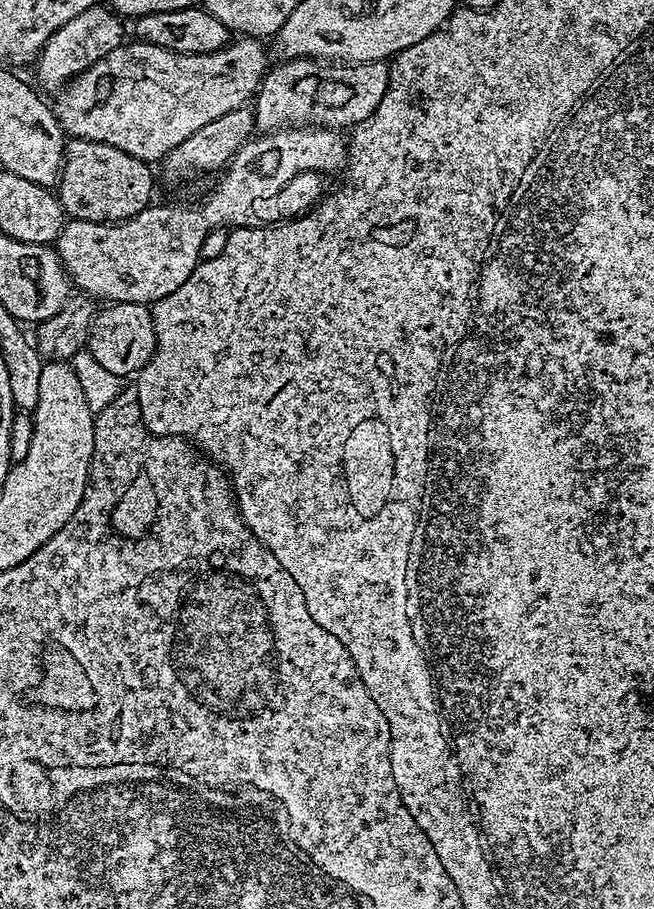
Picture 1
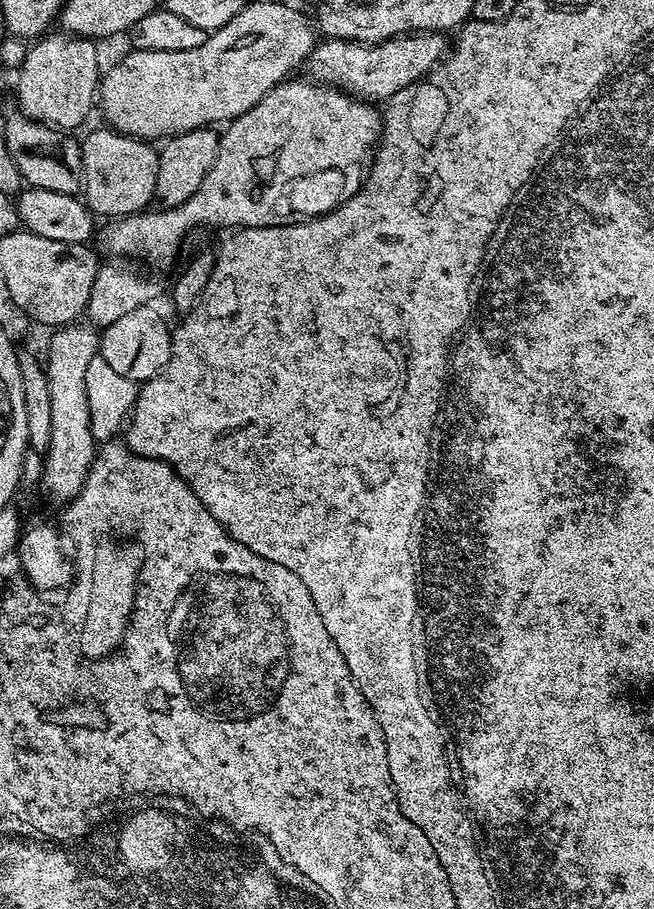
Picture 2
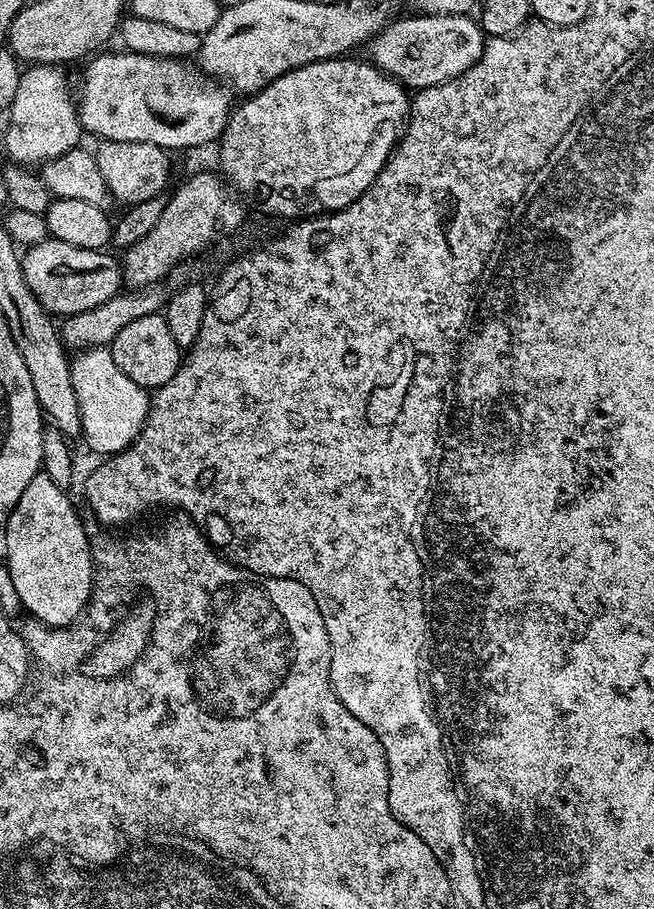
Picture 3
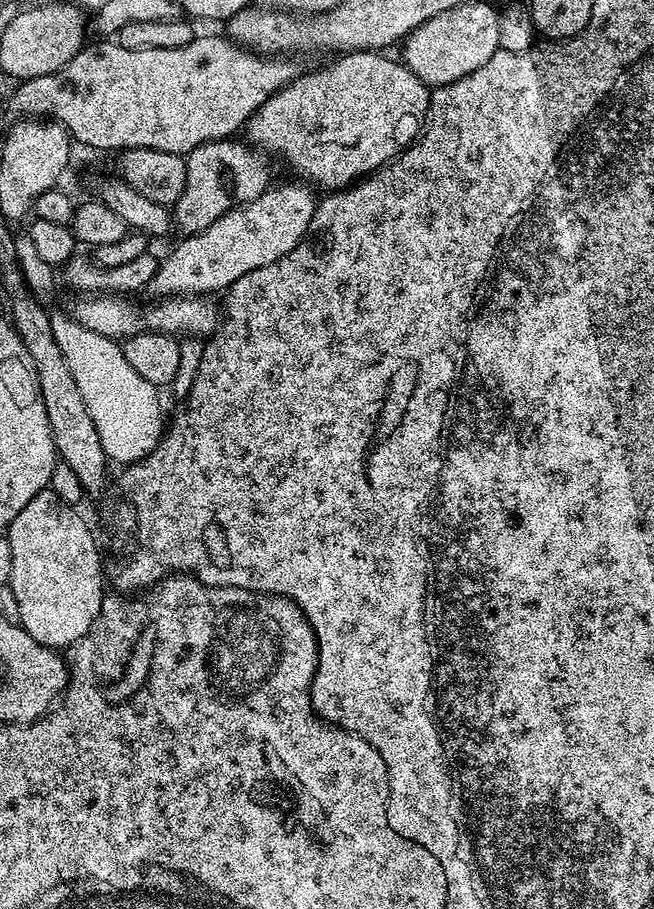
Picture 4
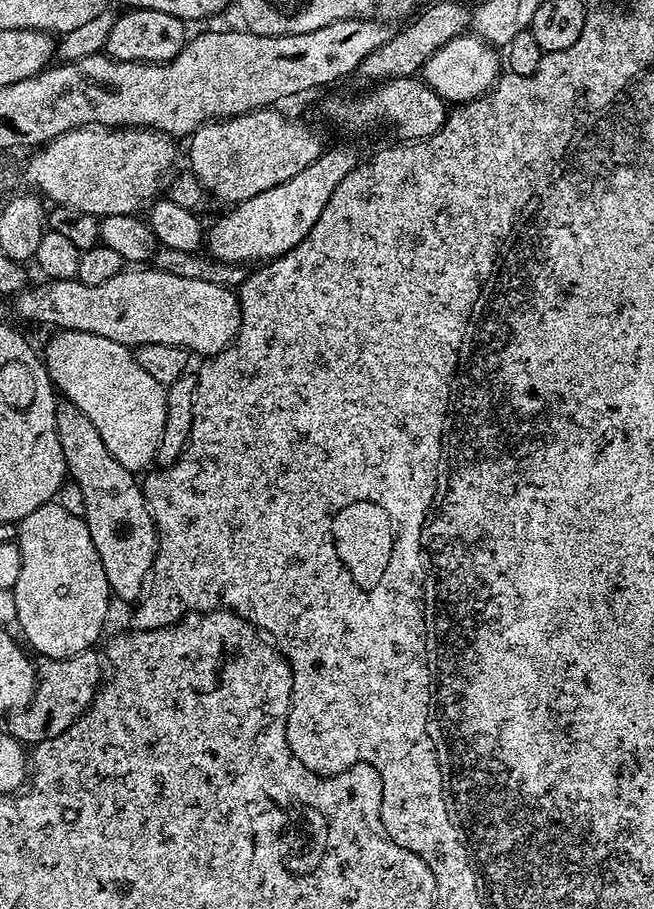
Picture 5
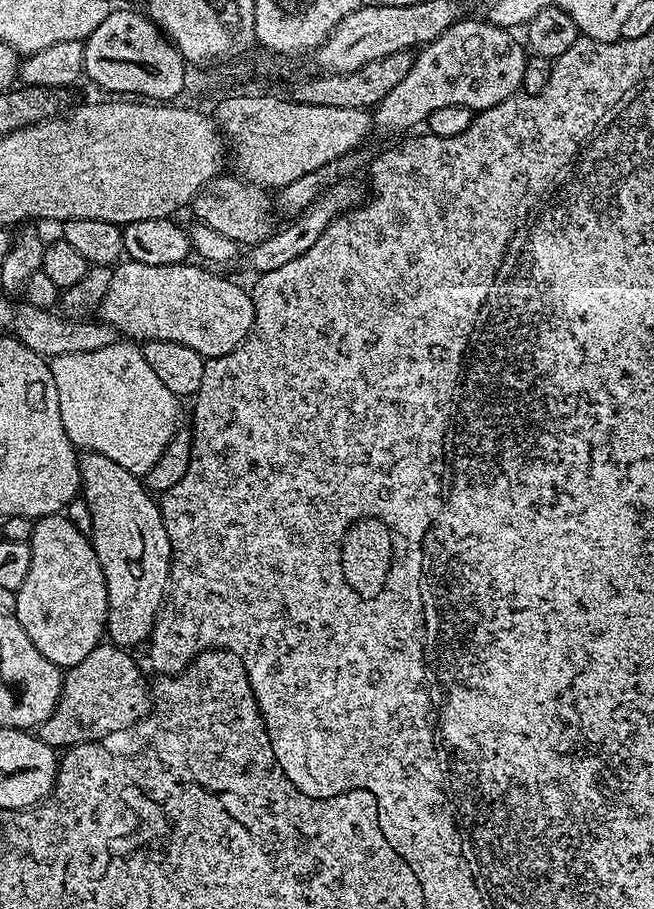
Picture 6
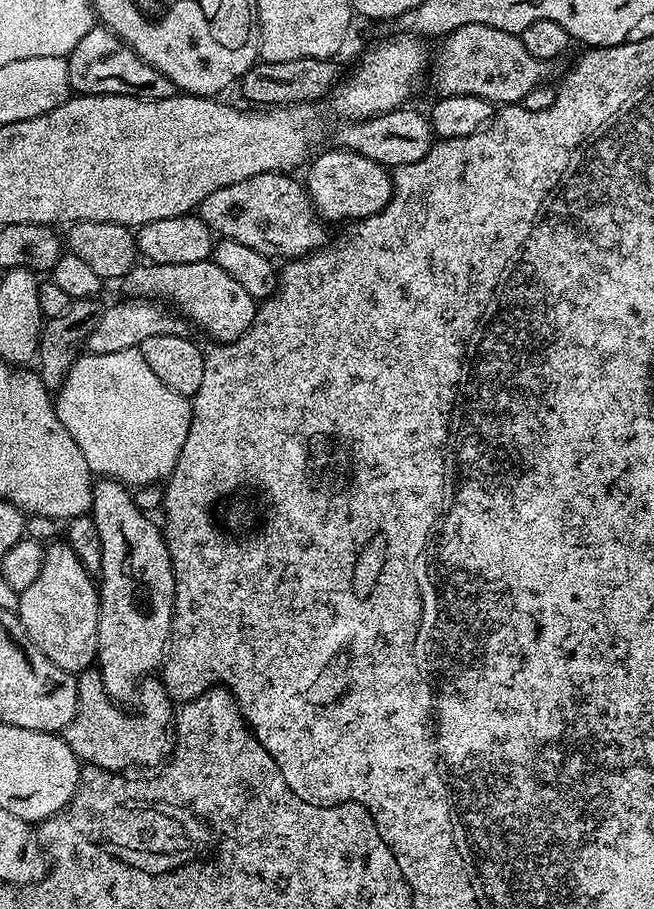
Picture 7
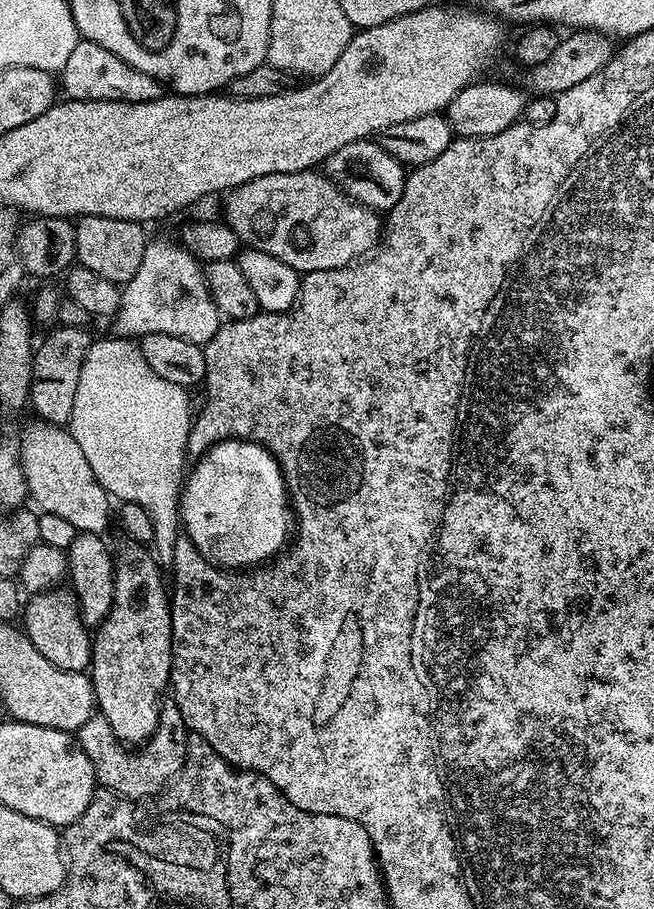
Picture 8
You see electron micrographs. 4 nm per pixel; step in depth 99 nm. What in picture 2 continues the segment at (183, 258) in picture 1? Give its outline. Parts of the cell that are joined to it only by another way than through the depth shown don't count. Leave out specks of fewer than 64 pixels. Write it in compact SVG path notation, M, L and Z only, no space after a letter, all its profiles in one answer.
M289 78L270 90L270 94L266 94L266 98L258 102L258 106L246 110L246 114L231 121L223 129L220 153L214 166L210 166L206 178L202 178L202 186L198 186L198 190L194 190L194 194L186 198L182 206L145 210L135 216L105 223L108 225L98 232L99 251L104 251L108 258L127 258L132 262L145 260L149 264L145 265L152 270L156 270L156 267L168 268L179 258L184 239L195 228L260 228L260 220L264 220L268 204L272 204L272 200L280 196L280 188L284 188L284 184L288 184L292 176L300 176L300 172L312 174L320 170L340 170L348 174L352 172L351 168L363 169L373 159L378 147L382 131L381 109L375 103L349 96L331 83L311 84L308 80L296 79Z

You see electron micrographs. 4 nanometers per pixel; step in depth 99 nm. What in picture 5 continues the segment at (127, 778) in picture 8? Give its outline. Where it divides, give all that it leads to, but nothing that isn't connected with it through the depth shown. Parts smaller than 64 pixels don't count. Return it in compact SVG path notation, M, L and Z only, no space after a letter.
M89 650L79 653L72 659L51 660L41 659L38 664L38 683L36 693L32 696L32 701L27 708L13 712L7 717L6 730L16 740L25 746L35 746L46 742L50 738L58 738L58 734L62 734L79 716L84 715L92 704L92 699L96 697L98 689L101 687L102 681L106 676L106 664L96 650Z

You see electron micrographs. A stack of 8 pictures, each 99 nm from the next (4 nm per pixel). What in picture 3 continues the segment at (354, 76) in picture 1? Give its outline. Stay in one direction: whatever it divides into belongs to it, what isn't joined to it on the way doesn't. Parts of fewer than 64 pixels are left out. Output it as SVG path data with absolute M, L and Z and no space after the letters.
M411 14L393 19L373 40L366 45L367 59L393 76L408 90L438 86L458 78L484 53L484 31L471 15L438 14L425 16Z

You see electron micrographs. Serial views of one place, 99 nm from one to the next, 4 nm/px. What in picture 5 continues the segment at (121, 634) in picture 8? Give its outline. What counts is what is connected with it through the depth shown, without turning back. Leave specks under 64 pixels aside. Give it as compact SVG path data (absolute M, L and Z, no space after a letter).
M61 399L56 405L56 429L58 442L62 446L62 458L68 467L67 475L82 489L86 501L86 514L83 518L88 523L90 537L93 538L94 547L102 560L111 595L117 601L139 601L152 571L152 563L156 561L158 547L156 523L152 520L152 513L148 511L148 504L144 501L141 481L130 469L122 466L122 462L118 462L118 458L110 454L110 450L106 450L106 442L102 442L98 430L94 430L94 422L90 422L90 418L86 418L86 414L82 414L82 410L78 410L68 400Z

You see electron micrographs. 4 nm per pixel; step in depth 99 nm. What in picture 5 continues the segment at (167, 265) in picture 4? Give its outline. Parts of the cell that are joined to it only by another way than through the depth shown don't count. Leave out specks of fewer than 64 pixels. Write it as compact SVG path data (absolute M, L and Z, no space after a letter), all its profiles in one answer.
M344 144L338 145L337 148L331 148L321 152L313 164L306 166L306 170L300 171L299 174L294 174L294 178L290 178L278 186L270 186L270 190L262 190L262 194L254 194L254 198L246 198L240 204L231 205L225 211L228 213L218 217L213 222L212 228L210 224L207 229L207 255L211 256L213 260L252 266L257 262L275 260L276 257L284 256L290 250L294 250L294 246L298 246L298 242L302 242L302 238L306 238L306 234L310 234L310 230L314 230L314 222L318 222L322 210L326 210L326 202L330 202L330 194L334 194L338 182L342 182L342 178L346 178L346 174L350 174L350 170L354 170L358 163L354 149L347 148Z

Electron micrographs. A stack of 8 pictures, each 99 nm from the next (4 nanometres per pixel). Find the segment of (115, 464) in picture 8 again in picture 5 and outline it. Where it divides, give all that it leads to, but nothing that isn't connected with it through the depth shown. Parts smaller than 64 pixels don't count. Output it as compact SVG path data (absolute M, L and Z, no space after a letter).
M56 330L51 335L44 352L42 348L42 359L57 393L94 422L94 430L106 442L106 450L122 466L134 474L143 473L149 467L147 464L155 461L162 438L166 421L165 385L154 382L138 366L135 351L127 344L110 342L102 334L86 334L82 330Z

